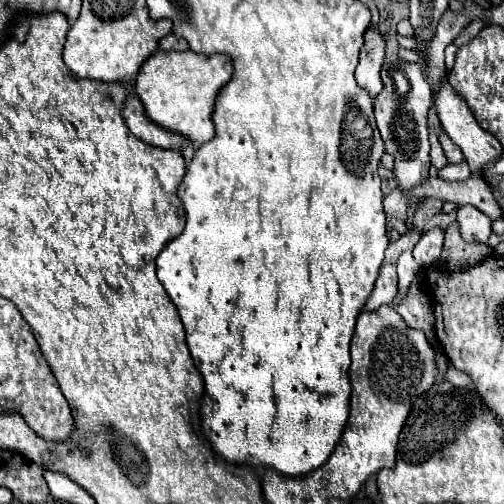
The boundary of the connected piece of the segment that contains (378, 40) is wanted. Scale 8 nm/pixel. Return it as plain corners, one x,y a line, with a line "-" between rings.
377,28
367,30
365,44
359,56
359,66
355,70
355,78
357,78
359,88
363,88
371,96
371,100
375,100
375,96
379,96
383,88
381,78
379,78
383,58
385,58
385,40
377,32

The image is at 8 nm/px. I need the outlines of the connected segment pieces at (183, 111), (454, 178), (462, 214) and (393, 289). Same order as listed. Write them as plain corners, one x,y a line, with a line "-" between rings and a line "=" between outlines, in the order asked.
159,50
153,54
145,68
139,70
135,92
145,106
147,116
173,132
179,132
193,140
195,148
213,140
215,124
213,124
213,110
215,100
221,88
233,76
233,60
227,54
197,54
197,52
163,52
=
461,162
461,164
447,164
445,168
441,168
437,172
437,176
447,182
463,182
471,176
471,172
469,172
469,166
465,162
=
461,206
457,210
457,222
467,242
487,243
491,236
491,218
473,206
=
385,264
381,266
379,278
375,282
375,288
365,304
367,312
375,312
377,308
391,304
397,294
397,274
395,274
395,264

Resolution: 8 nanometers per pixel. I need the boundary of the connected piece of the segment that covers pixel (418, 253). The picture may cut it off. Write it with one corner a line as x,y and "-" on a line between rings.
435,226
431,230
427,230
421,240
417,242
417,246
413,248
413,258
417,260
417,264
421,268
429,268
433,264
439,262
441,256
441,248
443,248
443,240
445,240
445,230

